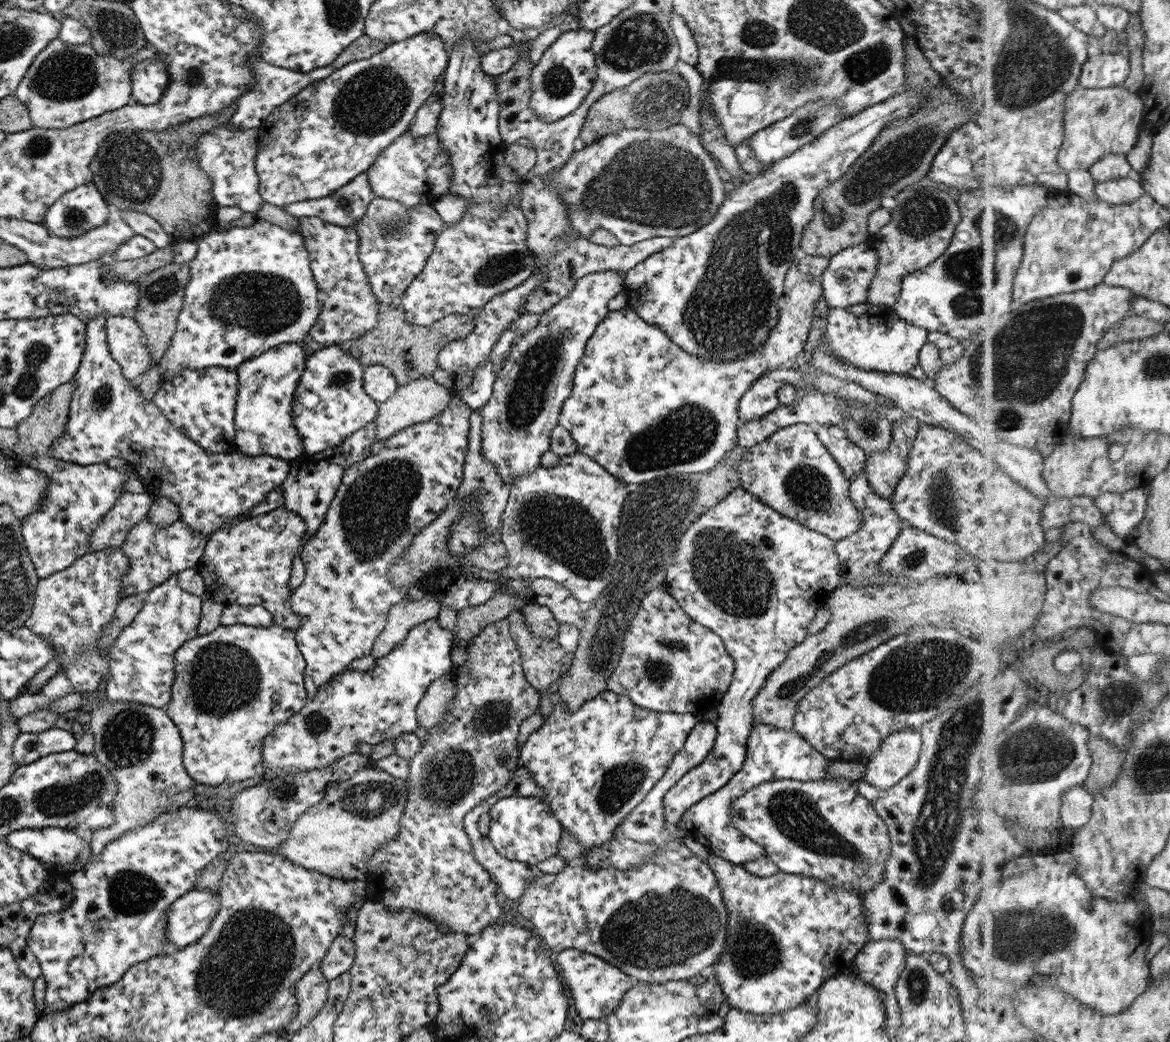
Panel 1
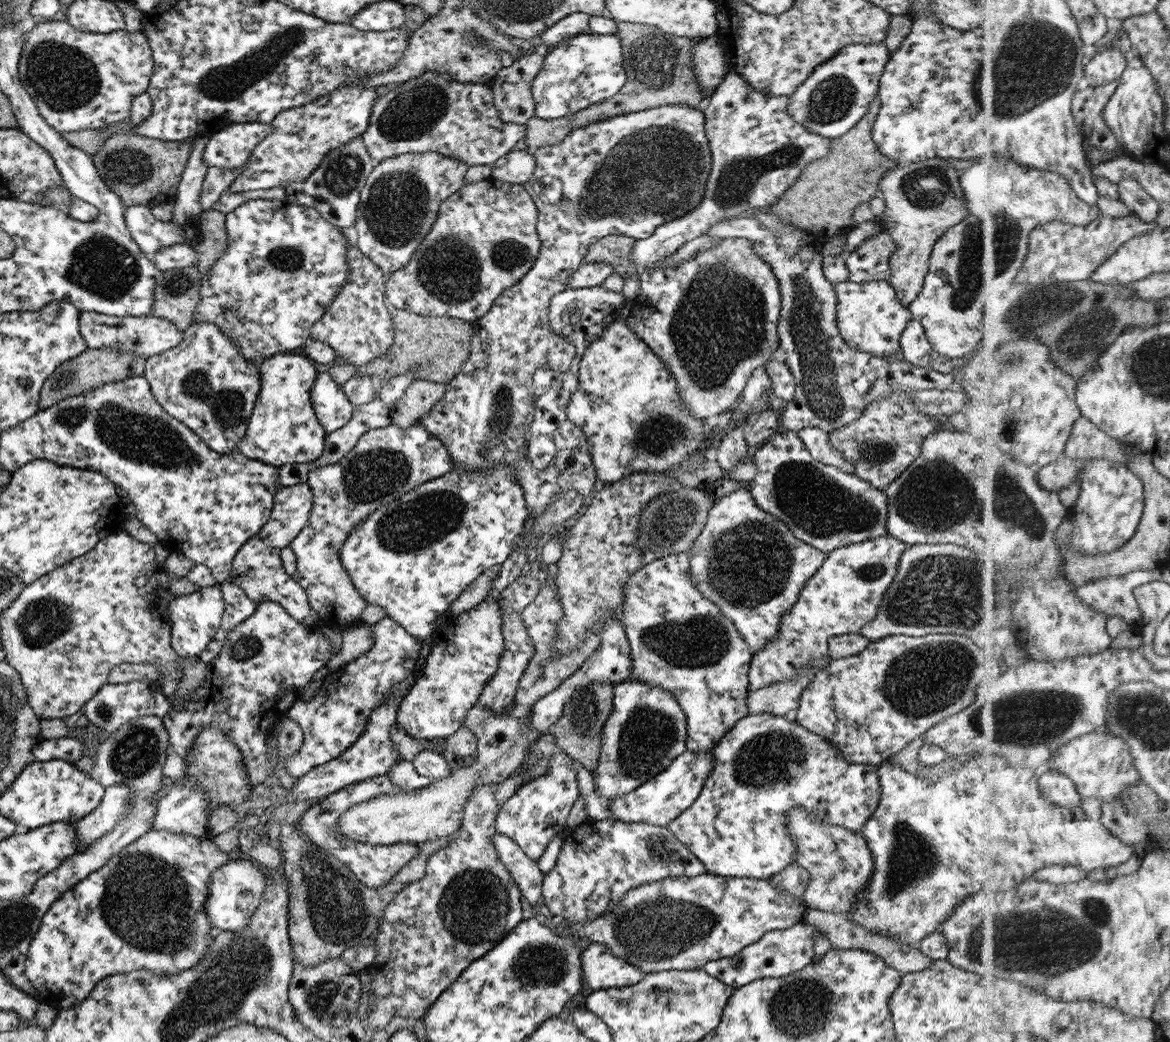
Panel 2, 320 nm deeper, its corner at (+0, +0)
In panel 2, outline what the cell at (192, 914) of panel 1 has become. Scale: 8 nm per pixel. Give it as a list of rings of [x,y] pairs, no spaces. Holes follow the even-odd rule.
[[[239,854],[213,870],[204,902],[210,925],[218,931],[241,932],[248,928],[251,915],[259,906],[265,887],[264,869]]]

